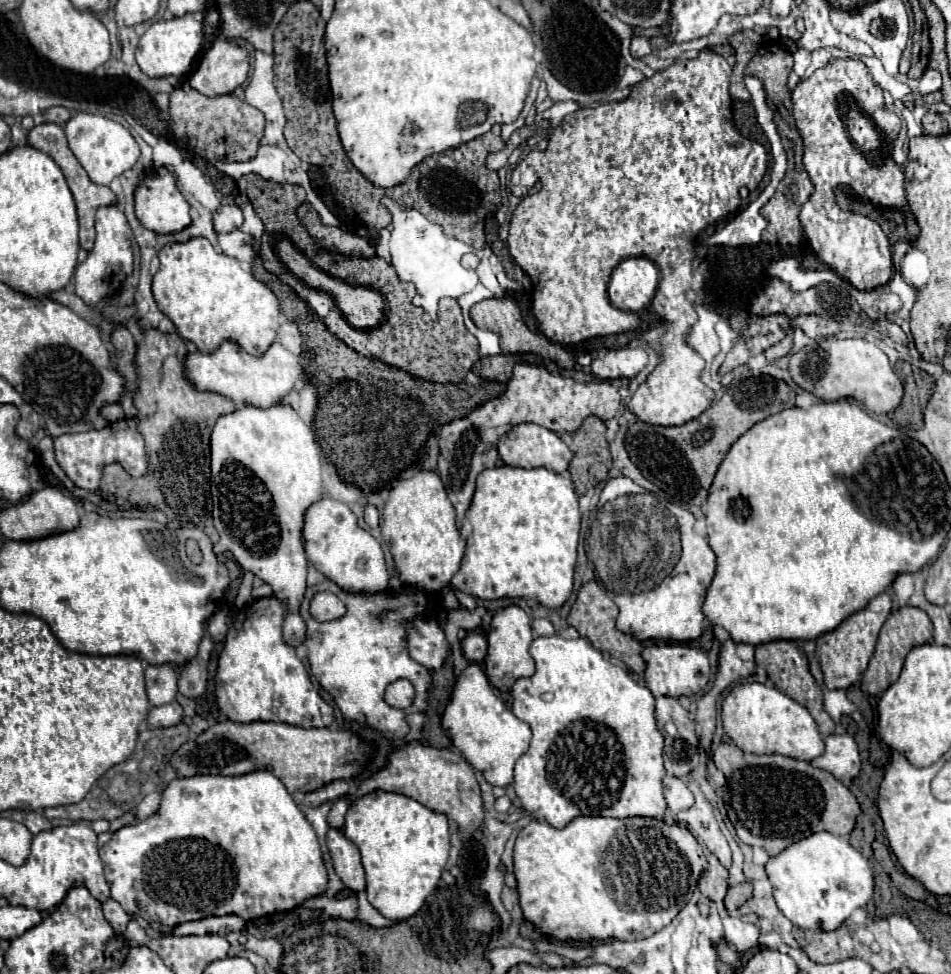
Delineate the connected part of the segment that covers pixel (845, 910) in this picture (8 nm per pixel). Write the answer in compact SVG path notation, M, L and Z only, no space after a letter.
M815 832L787 846L765 864L779 910L797 926L809 930L837 930L855 908L873 898L873 870L847 838Z

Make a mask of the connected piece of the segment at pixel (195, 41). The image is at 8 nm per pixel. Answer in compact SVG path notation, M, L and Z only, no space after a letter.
M193 14L153 22L139 40L137 64L151 78L161 78L161 76L181 78L191 68L191 62L201 48L201 42L203 42L203 22L195 20Z

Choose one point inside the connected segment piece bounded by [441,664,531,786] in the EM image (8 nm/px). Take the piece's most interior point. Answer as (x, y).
(479, 725)

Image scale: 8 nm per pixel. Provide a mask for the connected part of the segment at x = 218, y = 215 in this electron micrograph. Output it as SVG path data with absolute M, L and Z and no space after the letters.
M221 206L215 214L213 214L213 222L215 222L215 230L221 232L233 232L243 224L243 214L239 206Z

